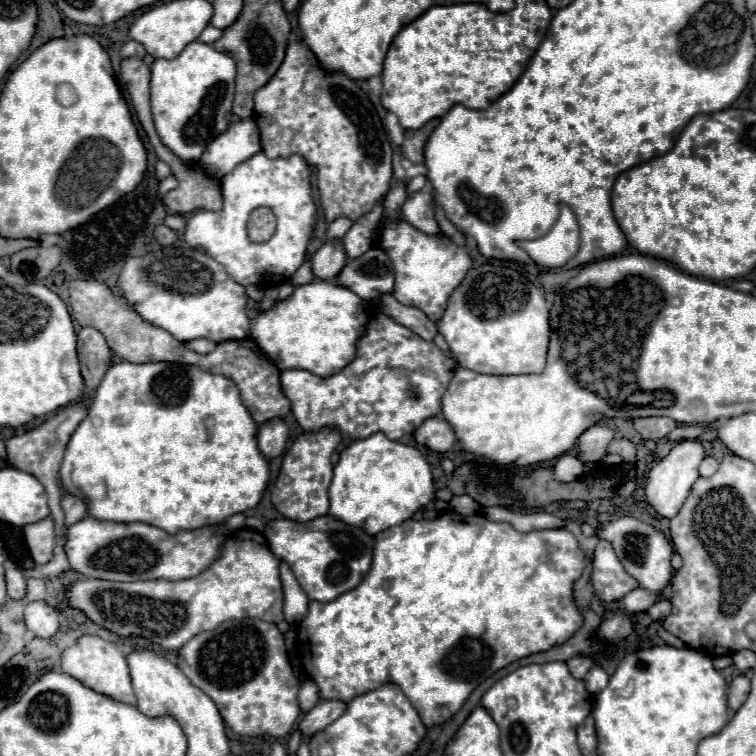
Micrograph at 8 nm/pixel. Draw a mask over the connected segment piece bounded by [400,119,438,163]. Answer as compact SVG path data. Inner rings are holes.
M432 119L416 131L404 131L404 143L400 147L402 155L412 163L424 163L424 145L436 125L438 125L438 119Z

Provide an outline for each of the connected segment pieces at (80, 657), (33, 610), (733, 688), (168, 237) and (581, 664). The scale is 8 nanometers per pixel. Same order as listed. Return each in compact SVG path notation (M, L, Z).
M92 635L80 637L80 641L74 647L68 647L62 653L62 671L66 675L78 679L86 687L94 689L96 693L102 693L114 701L120 701L126 705L136 703L136 695L132 691L132 681L130 681L126 657L118 651L118 647L114 643L108 643L108 641L104 641L100 637L92 637Z
M30 603L24 611L24 623L36 637L50 639L58 631L58 613L46 603Z
M744 675L734 677L734 681L730 683L730 691L728 691L730 709L736 711L744 703L744 699L748 697L748 691L750 691L750 679L744 677Z
M158 225L154 229L154 237L158 239L160 245L172 245L176 241L176 233L170 227L166 227L166 225Z
M572 657L572 659L566 661L566 665L568 665L570 673L572 673L576 679L584 679L584 675L588 673L588 669L590 669L594 663L592 663L590 659L586 659L586 657Z

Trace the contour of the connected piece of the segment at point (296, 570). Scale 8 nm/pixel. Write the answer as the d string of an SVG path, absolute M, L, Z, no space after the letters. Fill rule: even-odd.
M330 515L300 523L286 517L274 519L266 525L264 535L270 551L292 569L296 581L310 601L334 601L338 595L354 589L370 569L374 537L358 527L350 527Z

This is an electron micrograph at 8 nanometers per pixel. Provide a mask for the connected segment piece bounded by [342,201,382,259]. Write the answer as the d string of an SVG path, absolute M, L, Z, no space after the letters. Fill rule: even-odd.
M380 201L380 207L376 207L376 211L370 211L368 215L364 215L364 219L360 219L360 223L354 223L350 227L350 231L342 237L344 251L350 259L360 257L362 253L366 253L372 247L372 231L376 227L380 215L382 215L382 201Z

